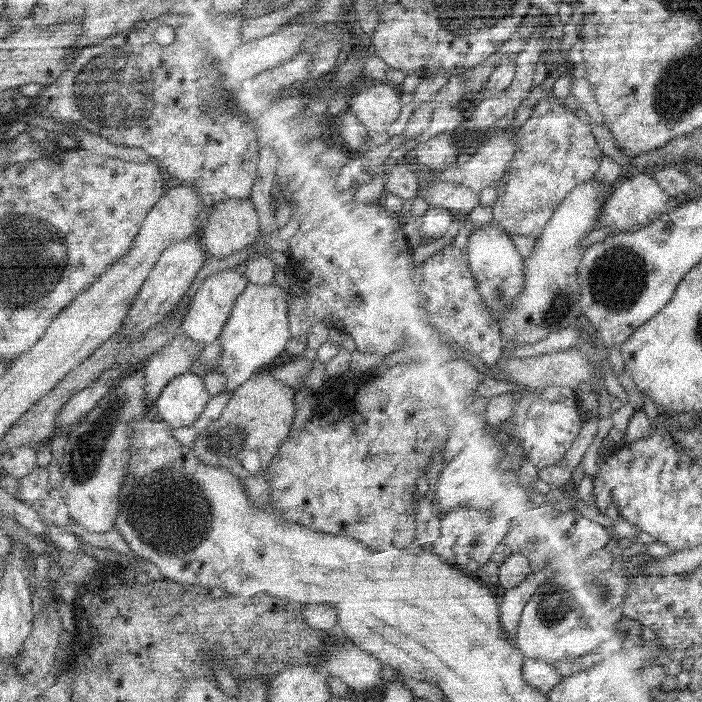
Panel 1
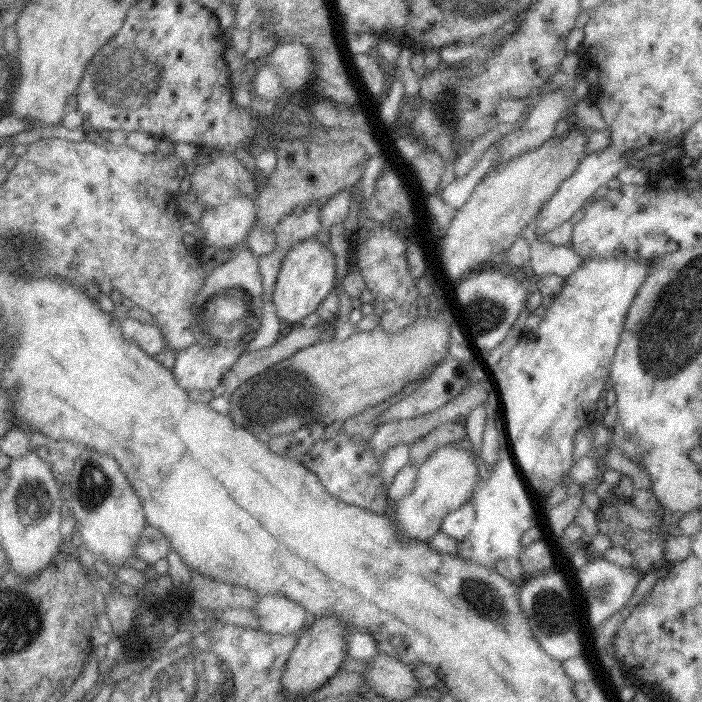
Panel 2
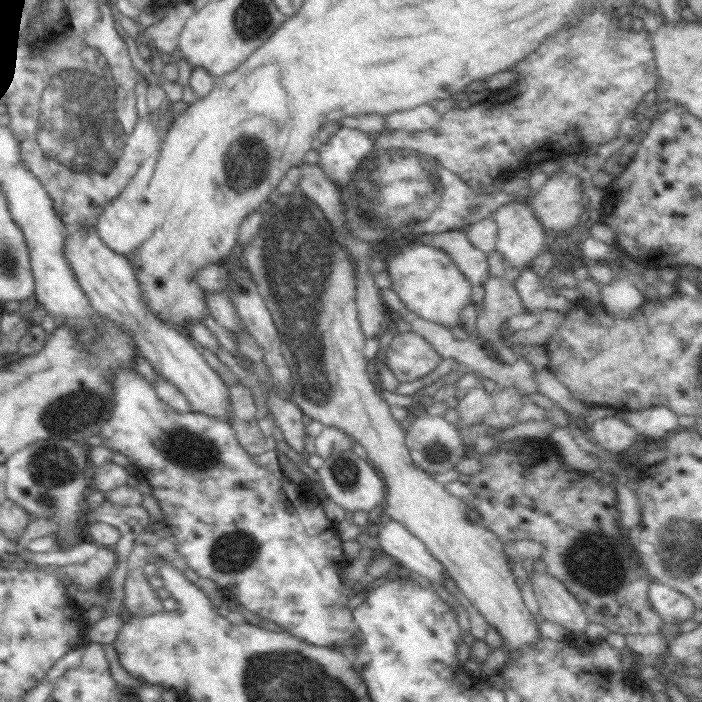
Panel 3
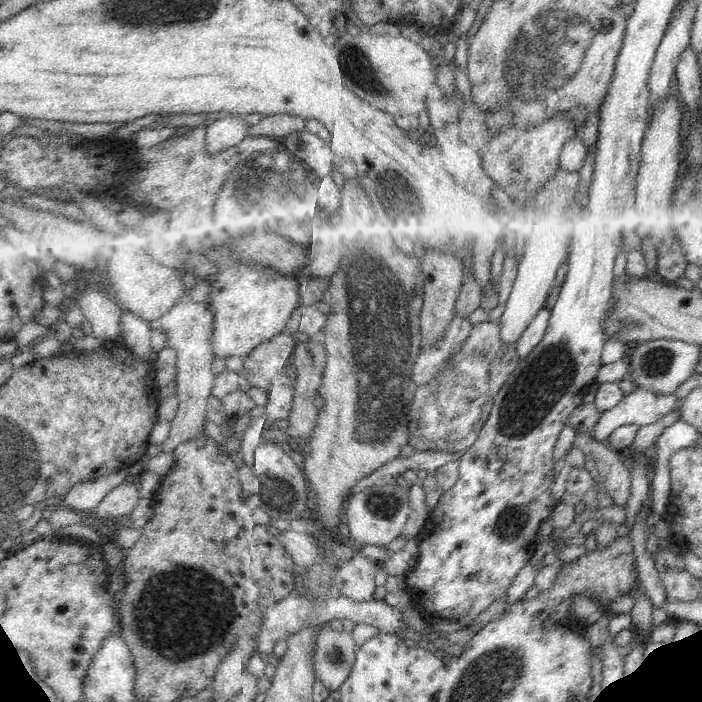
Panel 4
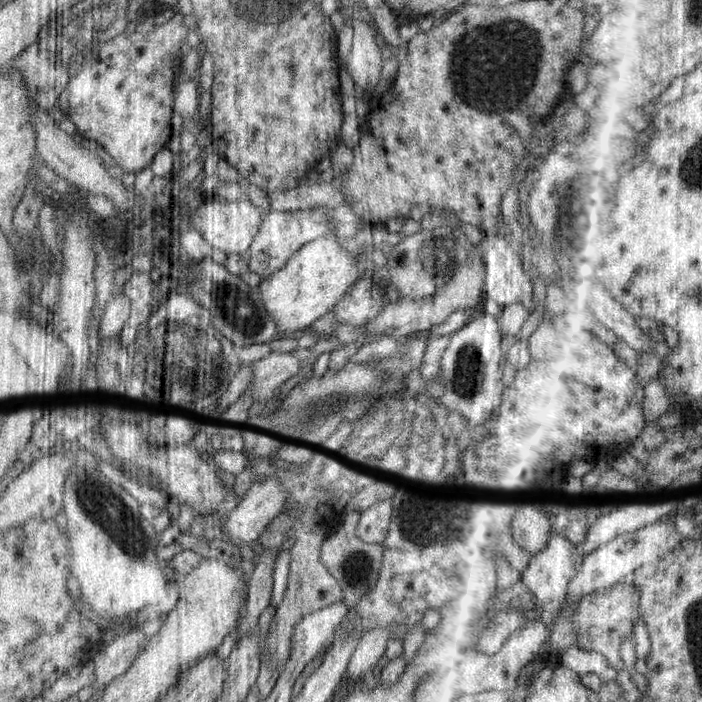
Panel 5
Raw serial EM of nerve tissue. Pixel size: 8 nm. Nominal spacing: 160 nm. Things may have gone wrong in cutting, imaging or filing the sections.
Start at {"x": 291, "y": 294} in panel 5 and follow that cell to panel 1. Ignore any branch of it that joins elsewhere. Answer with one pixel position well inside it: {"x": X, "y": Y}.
{"x": 256, "y": 332}

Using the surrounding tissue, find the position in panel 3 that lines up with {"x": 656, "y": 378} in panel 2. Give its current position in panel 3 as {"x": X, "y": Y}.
{"x": 248, "y": 666}

